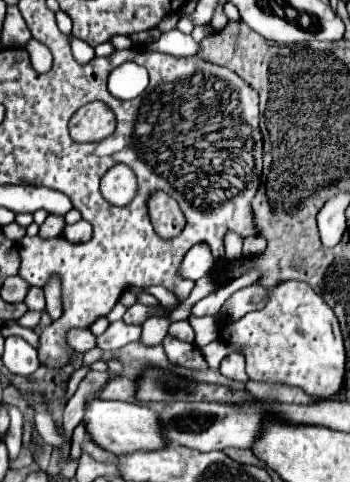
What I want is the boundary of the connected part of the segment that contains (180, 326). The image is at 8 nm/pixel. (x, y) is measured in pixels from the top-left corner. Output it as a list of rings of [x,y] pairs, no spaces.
[[[175,321],[175,323],[171,323],[167,333],[171,337],[181,339],[181,341],[187,341],[187,343],[193,343],[195,341],[195,333],[193,333],[193,329],[191,329],[191,325],[187,321]]]

